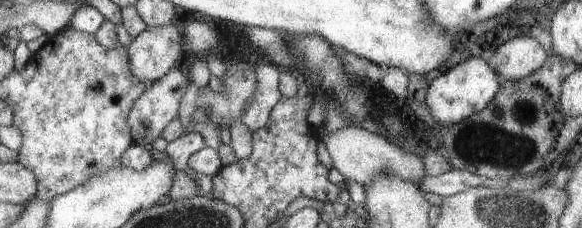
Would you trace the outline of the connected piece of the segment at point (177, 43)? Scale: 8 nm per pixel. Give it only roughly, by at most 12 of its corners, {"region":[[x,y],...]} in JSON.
{"region":[[174,22],[147,27],[127,49],[132,72],[152,84],[182,55]]}

